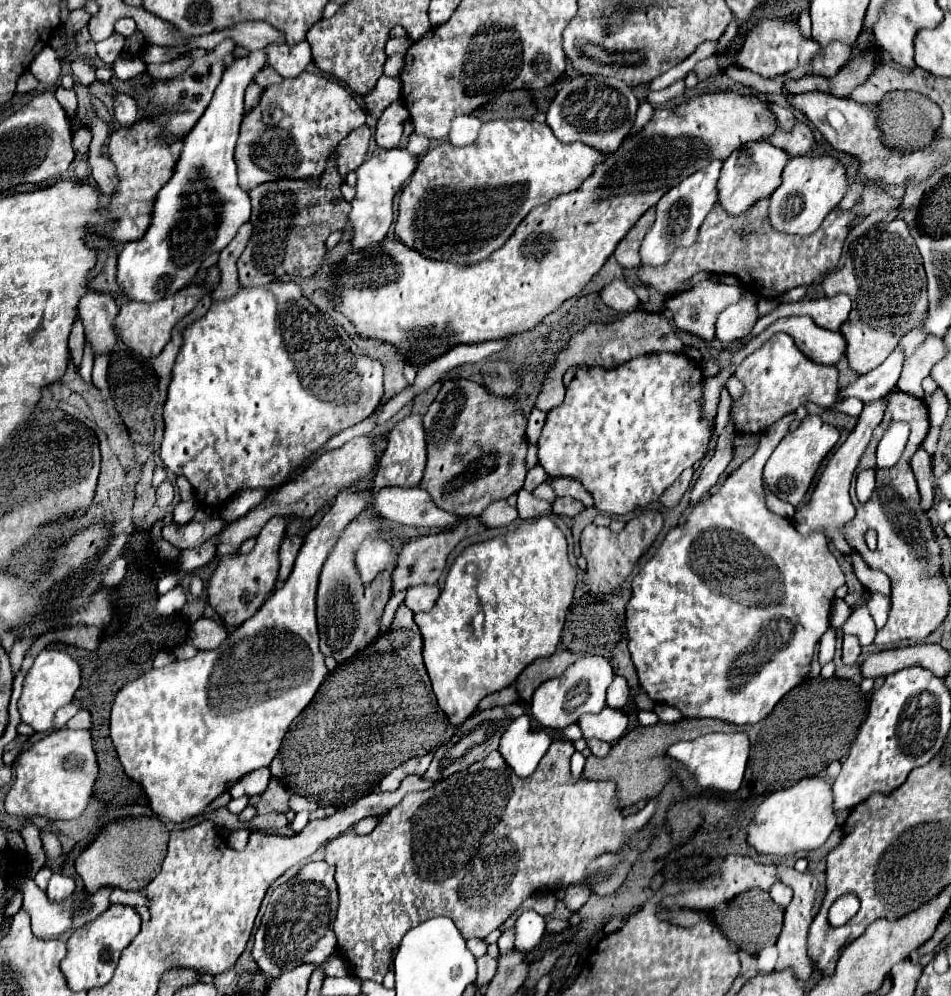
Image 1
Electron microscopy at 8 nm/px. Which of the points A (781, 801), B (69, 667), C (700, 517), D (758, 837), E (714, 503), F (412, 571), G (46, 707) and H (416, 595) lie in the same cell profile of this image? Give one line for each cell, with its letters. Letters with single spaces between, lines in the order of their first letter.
A D
B G
C E
F
H

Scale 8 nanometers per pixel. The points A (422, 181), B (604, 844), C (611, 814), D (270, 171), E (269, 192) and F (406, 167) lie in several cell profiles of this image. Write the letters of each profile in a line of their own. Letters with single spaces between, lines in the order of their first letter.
A
B C
D
E
F

